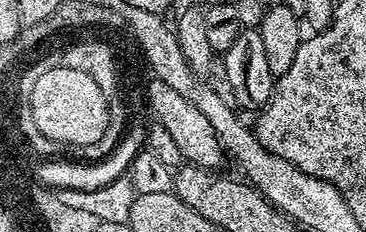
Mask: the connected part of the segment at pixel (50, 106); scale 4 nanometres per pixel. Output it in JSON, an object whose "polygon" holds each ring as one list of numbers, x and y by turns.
{"polygon":[[62,65,50,69,38,78,31,97,33,121,40,133,52,144,68,143,71,147,89,147,93,143,104,142,105,105,105,93,101,93,97,81,93,81,89,73,81,73,81,69,69,69]]}

